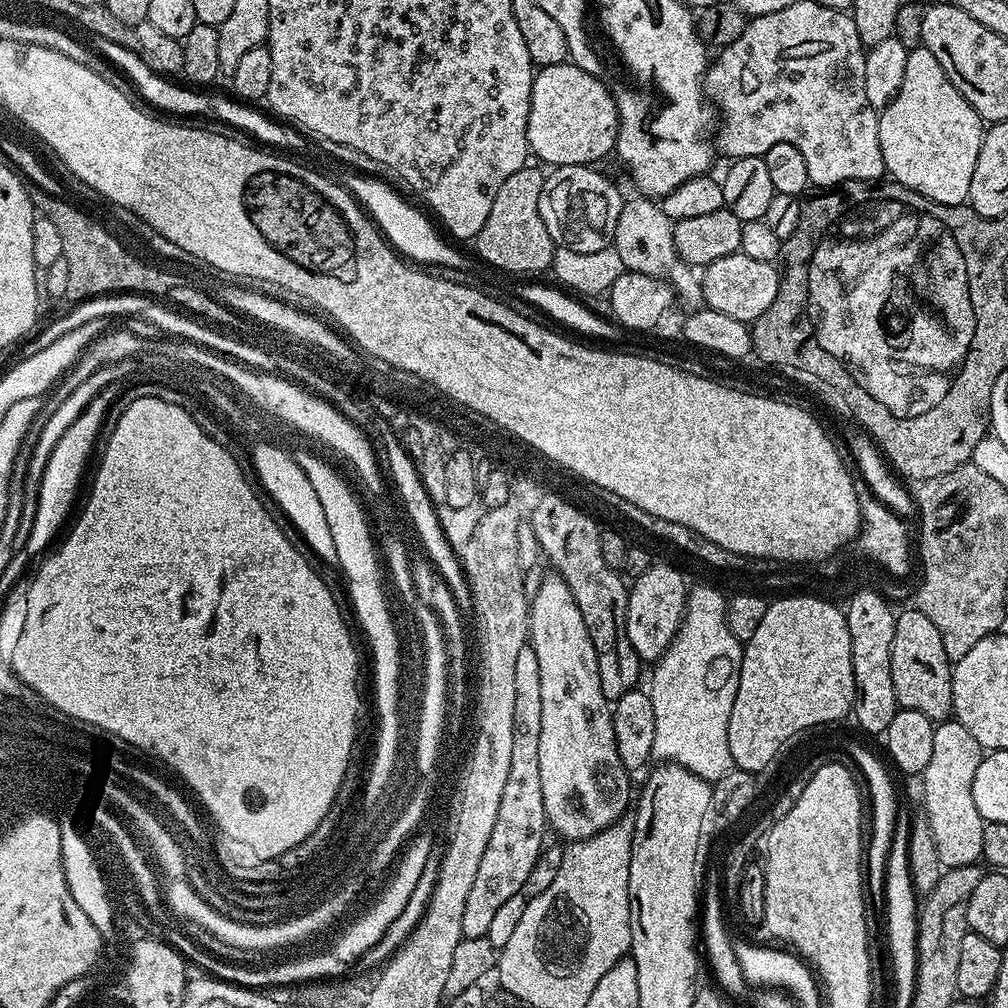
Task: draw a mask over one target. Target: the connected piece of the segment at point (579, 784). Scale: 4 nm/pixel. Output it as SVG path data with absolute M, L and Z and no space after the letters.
M549 574L540 585L530 600L530 611L528 613L528 634L530 647L534 654L538 654L538 679L542 682L542 735L538 738L538 770L542 777L542 798L544 799L544 814L546 824L564 839L564 842L575 842L578 840L589 840L602 830L611 828L613 824L621 819L624 811L629 811L630 801L634 792L628 789L630 774L622 766L622 758L618 758L618 746L614 742L614 722L612 721L613 705L602 694L602 682L598 674L598 658L594 650L594 642L590 638L590 630L586 630L586 618L582 618L582 610L578 610L578 602L574 602L574 594L570 594L570 586L562 577Z

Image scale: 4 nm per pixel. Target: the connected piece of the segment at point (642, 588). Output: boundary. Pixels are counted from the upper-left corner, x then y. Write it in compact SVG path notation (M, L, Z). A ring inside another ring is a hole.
M653 563L641 576L631 581L628 589L628 609L626 610L626 634L640 655L641 661L655 662L674 642L684 612L688 609L690 584L672 564Z

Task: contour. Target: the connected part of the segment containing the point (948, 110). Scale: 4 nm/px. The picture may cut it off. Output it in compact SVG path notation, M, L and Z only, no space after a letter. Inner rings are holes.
M921 46L909 51L902 86L897 96L883 107L879 118L878 142L882 146L884 170L895 183L939 204L967 201L986 124L974 106L962 98L930 50Z

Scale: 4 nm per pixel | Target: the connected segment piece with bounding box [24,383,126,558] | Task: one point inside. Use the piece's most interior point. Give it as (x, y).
(67, 461)

